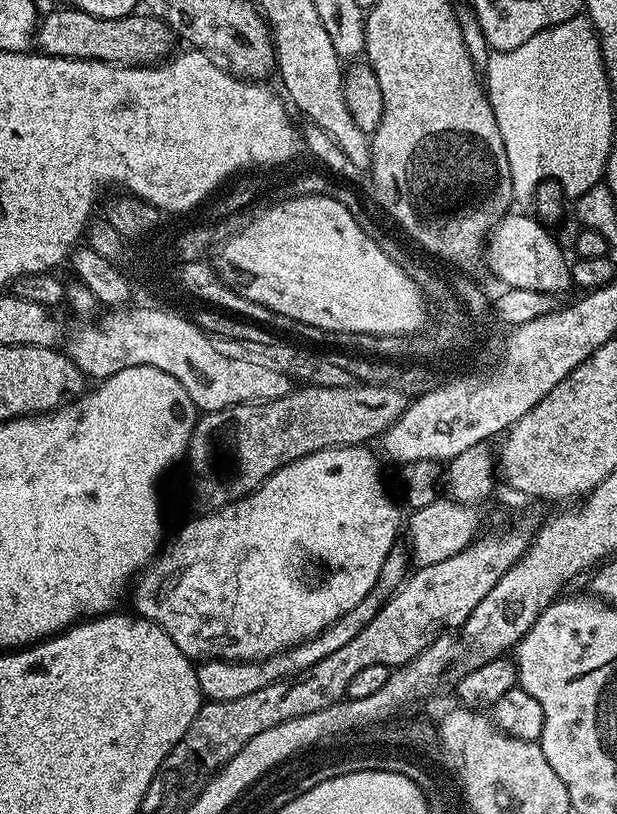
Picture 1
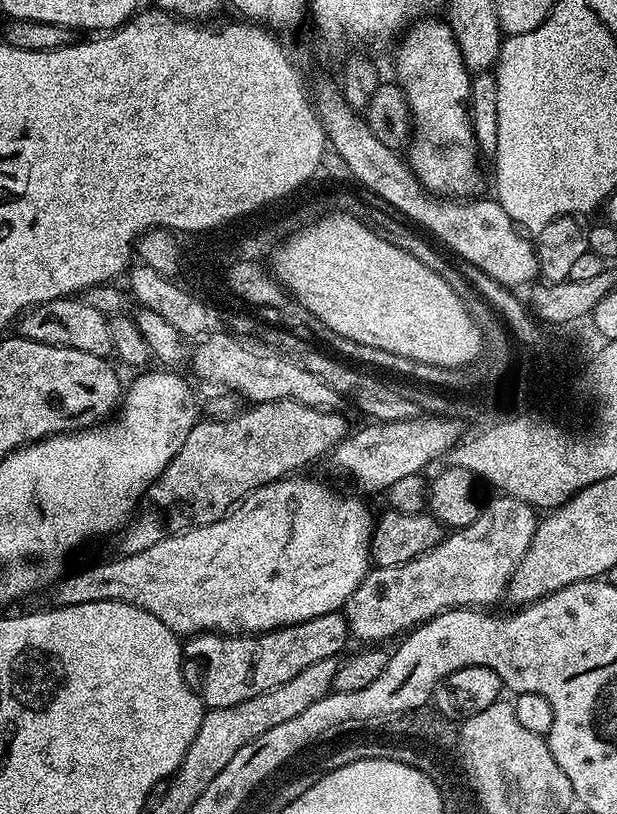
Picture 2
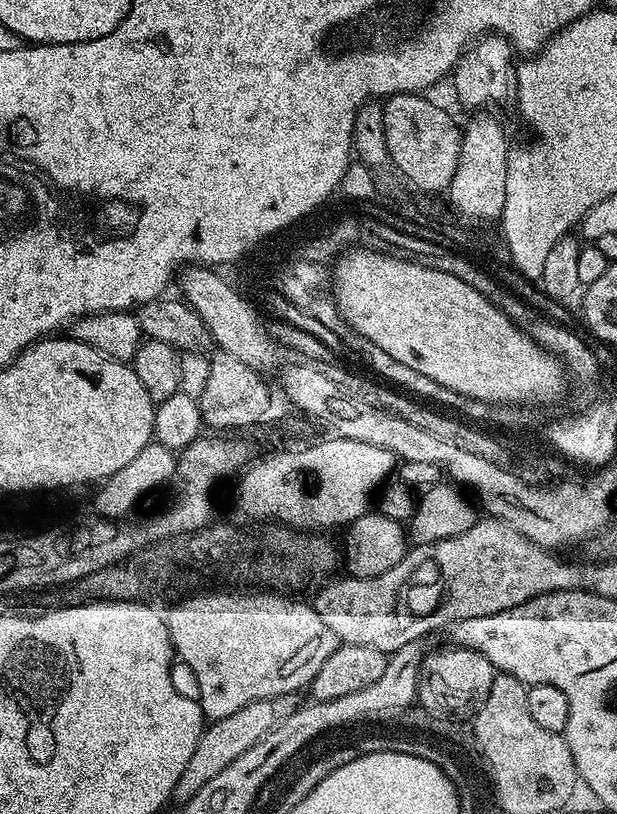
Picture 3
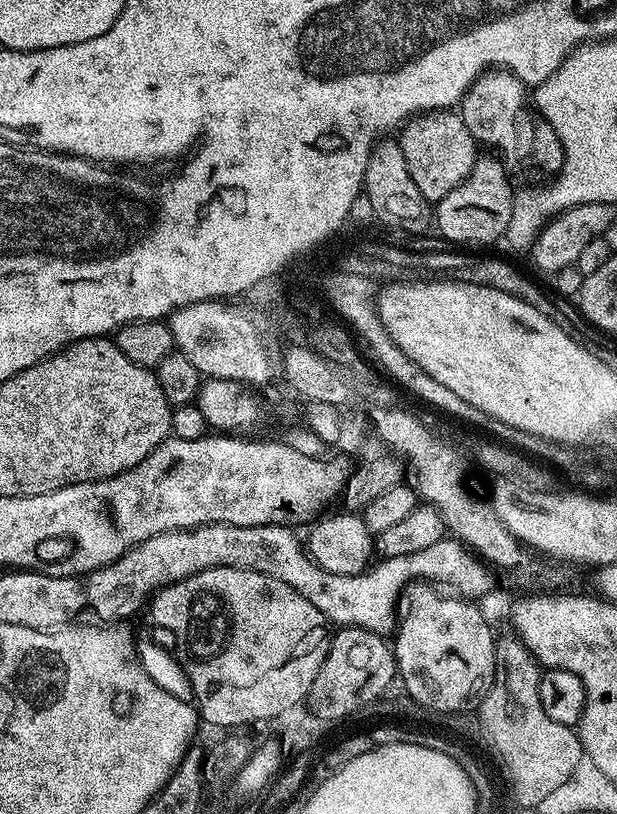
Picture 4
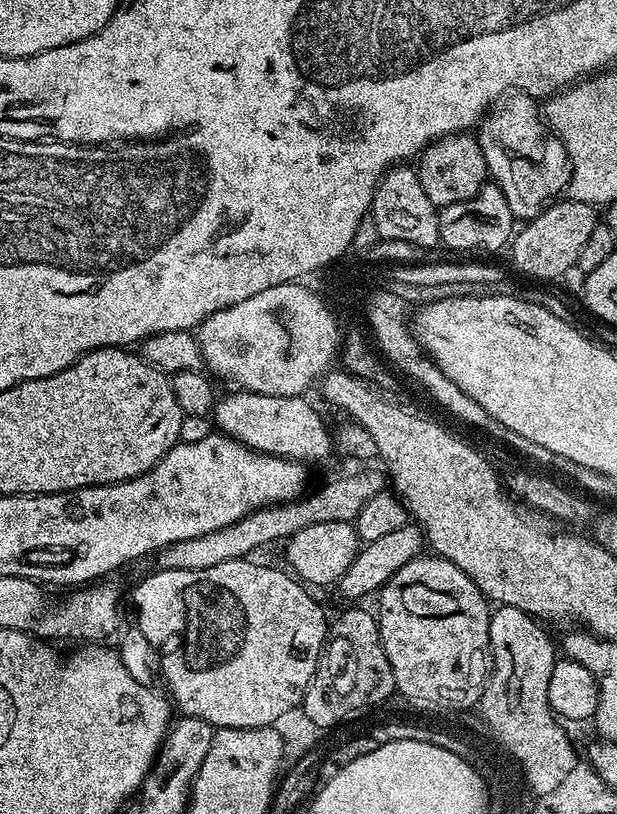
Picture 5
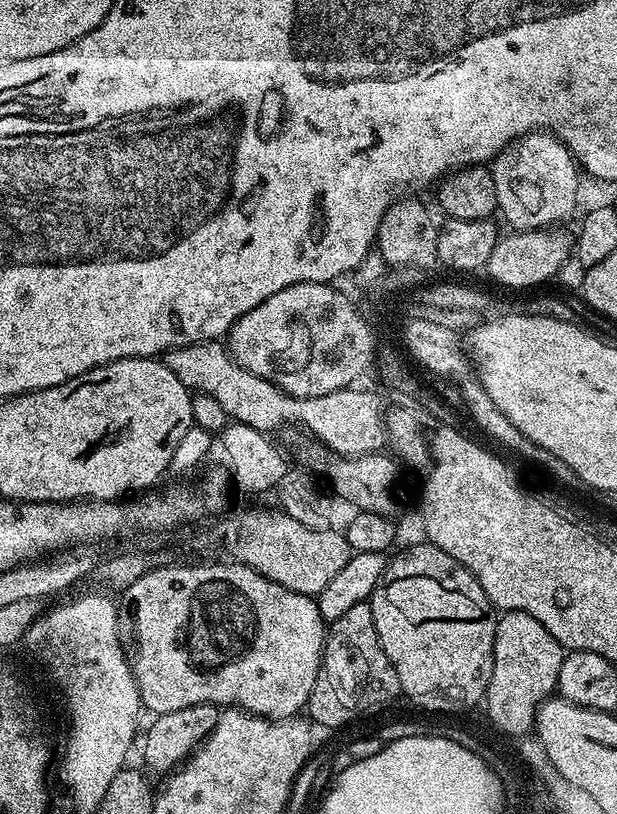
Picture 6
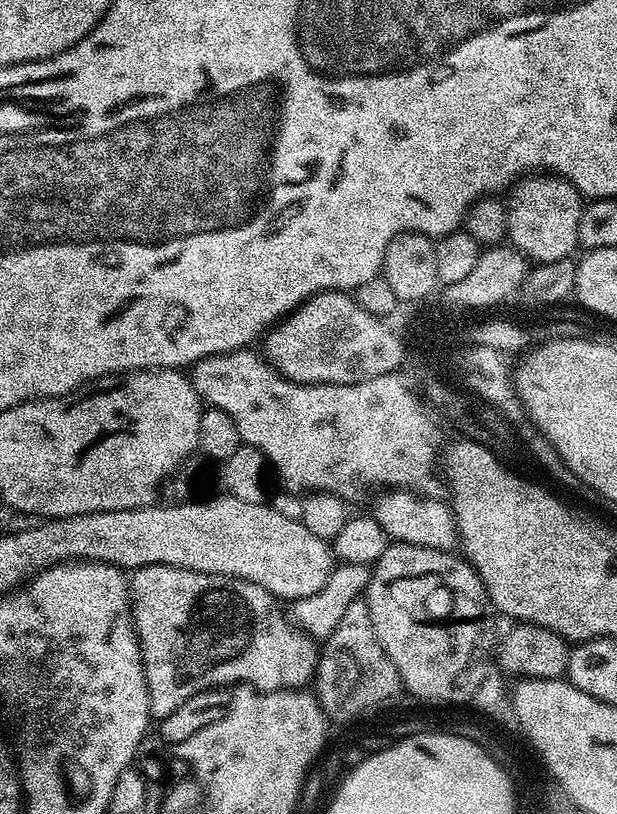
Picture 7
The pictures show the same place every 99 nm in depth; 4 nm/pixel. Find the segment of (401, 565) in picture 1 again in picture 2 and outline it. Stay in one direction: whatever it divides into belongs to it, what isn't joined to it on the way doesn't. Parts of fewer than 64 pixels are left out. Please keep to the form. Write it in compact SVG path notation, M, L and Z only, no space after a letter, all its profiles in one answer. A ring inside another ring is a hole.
M343 615L319 616L310 618L301 624L291 624L285 628L276 628L273 632L259 634L221 634L219 632L205 632L197 634L187 641L186 652L200 659L204 667L204 677L198 683L198 692L203 697L205 709L225 708L234 706L238 702L246 702L263 692L270 692L273 688L282 686L294 678L294 674L302 674L306 666L314 666L314 662L330 660L340 655L340 632L348 632L348 621Z

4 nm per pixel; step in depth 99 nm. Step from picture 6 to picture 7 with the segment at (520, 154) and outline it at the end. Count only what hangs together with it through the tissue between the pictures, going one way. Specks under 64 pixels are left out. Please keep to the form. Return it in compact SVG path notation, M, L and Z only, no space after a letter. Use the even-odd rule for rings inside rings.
M528 174L516 181L510 189L506 207L508 210L507 243L531 262L539 265L558 262L571 257L577 251L578 218L582 197L578 189L562 176L551 174Z

